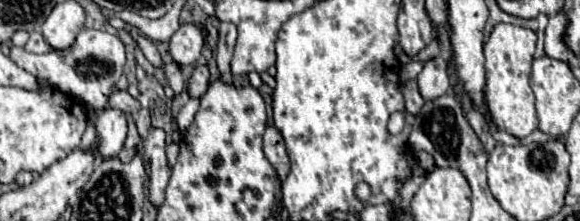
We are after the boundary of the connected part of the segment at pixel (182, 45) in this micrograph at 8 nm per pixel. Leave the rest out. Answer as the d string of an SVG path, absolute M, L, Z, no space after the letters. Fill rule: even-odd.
M183 23L169 41L169 51L177 65L193 65L201 55L201 47L203 33L193 23Z

